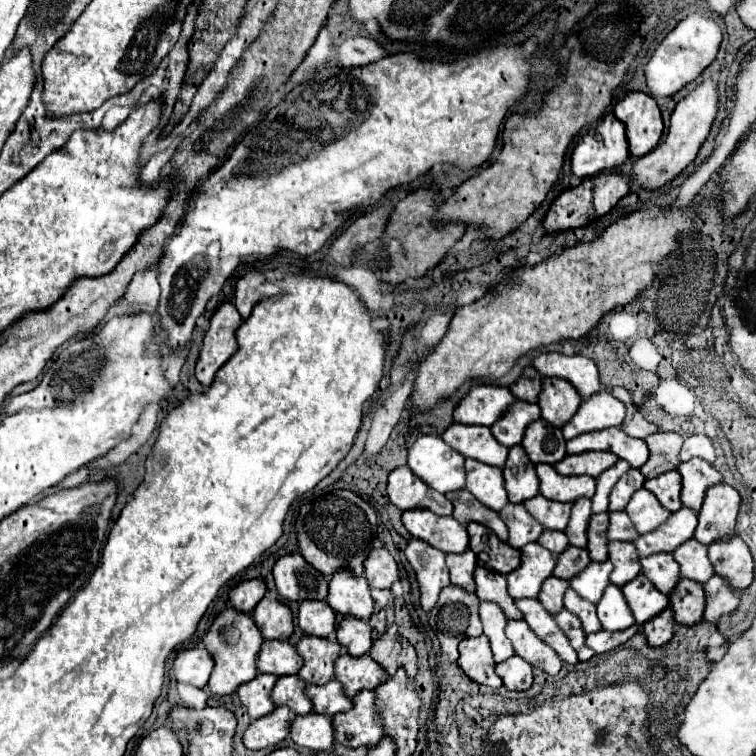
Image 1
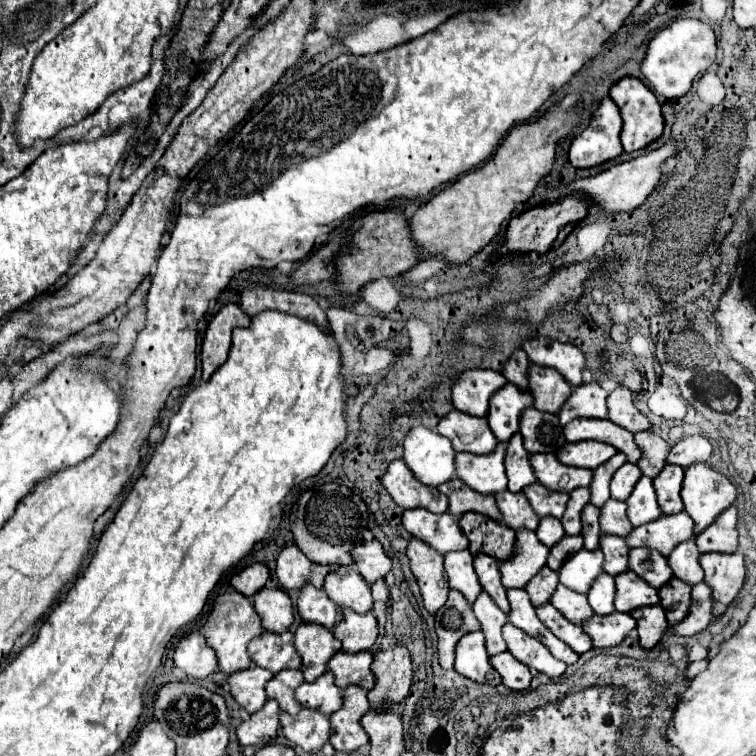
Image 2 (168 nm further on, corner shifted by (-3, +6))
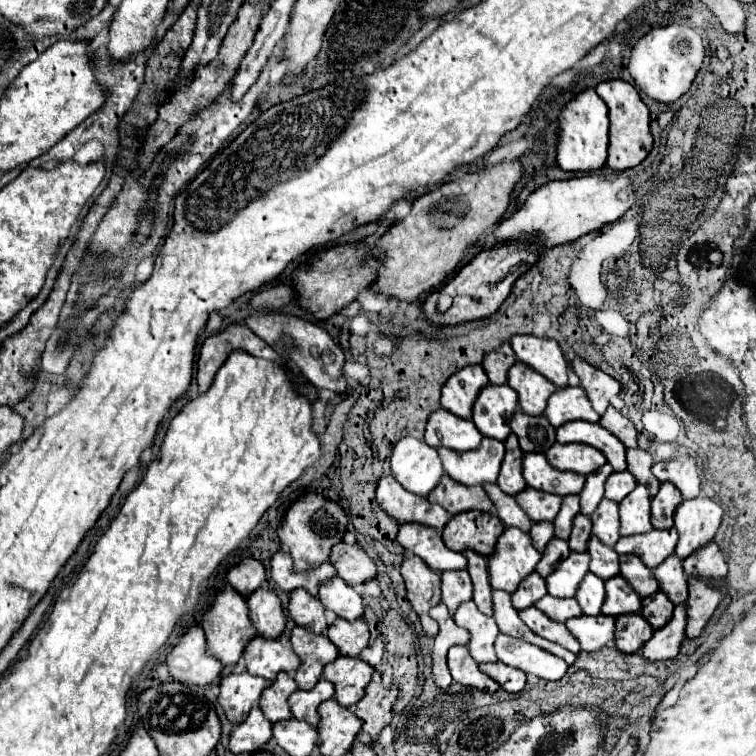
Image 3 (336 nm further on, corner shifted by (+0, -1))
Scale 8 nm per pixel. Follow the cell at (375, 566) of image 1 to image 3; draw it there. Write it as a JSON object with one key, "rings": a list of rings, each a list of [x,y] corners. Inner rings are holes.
{"rings":[[[337,543],[331,549],[331,559],[333,567],[337,569],[337,575],[347,581],[349,585],[365,583],[377,575],[375,563],[369,559],[369,555],[363,551],[361,545],[347,545],[347,543]]]}

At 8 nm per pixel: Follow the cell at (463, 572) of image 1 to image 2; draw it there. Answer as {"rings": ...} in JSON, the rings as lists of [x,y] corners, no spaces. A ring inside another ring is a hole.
{"rings":[[[468,550],[448,552],[444,556],[444,568],[448,574],[450,588],[462,592],[466,596],[466,600],[470,598],[470,602],[474,602],[476,596],[482,592],[472,562],[474,562],[474,556]]]}

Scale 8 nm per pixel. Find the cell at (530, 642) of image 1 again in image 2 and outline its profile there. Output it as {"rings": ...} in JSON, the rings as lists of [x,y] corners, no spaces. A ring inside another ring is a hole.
{"rings":[[[512,622],[504,624],[504,640],[508,644],[508,652],[528,668],[534,668],[550,678],[558,678],[564,674],[566,664],[554,658],[540,640],[528,636],[524,630],[516,628]]]}

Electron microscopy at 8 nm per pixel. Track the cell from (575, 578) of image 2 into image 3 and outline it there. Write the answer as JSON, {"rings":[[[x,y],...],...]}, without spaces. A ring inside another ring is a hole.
{"rings":[[[571,553],[567,559],[563,559],[557,569],[545,579],[549,595],[555,597],[575,597],[575,591],[589,571],[589,553]]]}

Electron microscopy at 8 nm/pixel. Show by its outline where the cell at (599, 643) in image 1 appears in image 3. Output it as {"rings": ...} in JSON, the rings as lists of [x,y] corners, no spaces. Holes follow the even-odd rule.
{"rings":[[[595,615],[595,617],[573,617],[567,623],[571,635],[579,641],[583,651],[599,651],[615,637],[615,617]]]}

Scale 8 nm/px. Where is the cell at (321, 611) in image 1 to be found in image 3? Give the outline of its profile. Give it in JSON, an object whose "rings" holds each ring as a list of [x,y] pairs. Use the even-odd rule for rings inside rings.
{"rings":[[[291,591],[289,593],[289,617],[295,621],[295,625],[305,627],[311,633],[325,633],[327,621],[323,615],[323,605],[317,597],[309,595],[307,591]]]}

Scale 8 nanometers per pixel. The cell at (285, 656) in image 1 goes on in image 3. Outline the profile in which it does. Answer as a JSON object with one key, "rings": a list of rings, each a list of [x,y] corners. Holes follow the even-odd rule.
{"rings":[[[261,635],[249,641],[243,659],[251,675],[265,677],[269,681],[273,681],[281,671],[293,673],[299,669],[299,657],[291,649],[283,647],[277,639],[265,639]]]}

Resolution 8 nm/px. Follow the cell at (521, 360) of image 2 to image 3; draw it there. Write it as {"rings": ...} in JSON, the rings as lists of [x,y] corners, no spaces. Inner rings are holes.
{"rings":[[[503,343],[499,349],[491,351],[483,359],[483,369],[493,385],[507,383],[507,371],[515,363],[515,355],[509,343]]]}

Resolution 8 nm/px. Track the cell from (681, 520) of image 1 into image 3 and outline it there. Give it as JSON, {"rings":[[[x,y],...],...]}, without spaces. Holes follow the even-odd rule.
{"rings":[[[665,529],[665,531],[649,531],[643,535],[629,535],[629,537],[621,537],[615,543],[615,551],[619,555],[623,553],[631,553],[641,557],[641,561],[649,567],[655,569],[659,563],[663,563],[669,555],[673,555],[677,545],[677,531],[673,529]]]}

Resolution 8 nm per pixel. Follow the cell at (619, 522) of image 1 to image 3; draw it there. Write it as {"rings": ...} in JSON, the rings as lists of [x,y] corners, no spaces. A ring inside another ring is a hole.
{"rings":[[[603,499],[597,507],[597,511],[593,511],[591,515],[591,523],[593,523],[593,535],[599,537],[601,543],[613,547],[619,539],[619,507],[617,503]]]}

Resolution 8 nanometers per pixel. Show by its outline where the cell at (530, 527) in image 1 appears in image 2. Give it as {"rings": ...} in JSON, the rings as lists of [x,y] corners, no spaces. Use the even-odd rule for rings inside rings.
{"rings":[[[508,490],[504,492],[498,492],[496,494],[496,502],[498,502],[498,508],[504,516],[504,522],[512,528],[512,530],[536,530],[538,528],[538,522],[540,518],[536,516],[536,512],[532,510],[530,502],[526,500],[526,496],[520,492],[520,494],[512,494]]]}

